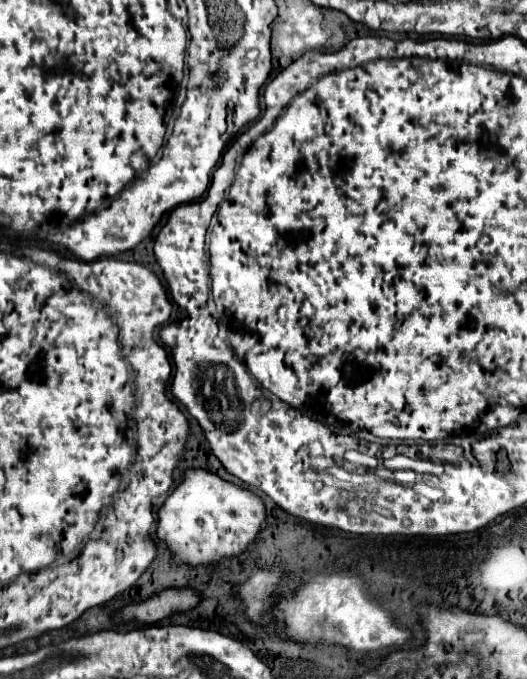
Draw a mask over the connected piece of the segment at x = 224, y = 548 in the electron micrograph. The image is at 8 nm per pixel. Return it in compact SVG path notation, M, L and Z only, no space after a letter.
M186 469L182 483L158 509L156 535L166 543L172 563L200 567L242 555L256 541L264 521L266 507L258 495L206 469Z

